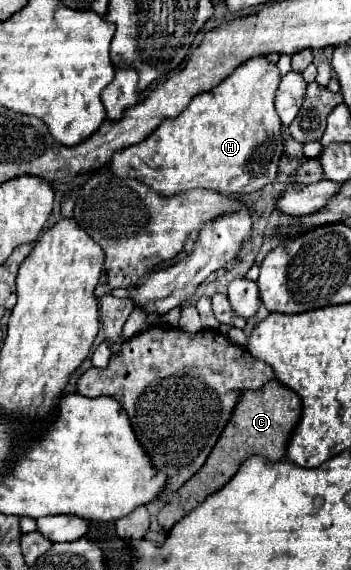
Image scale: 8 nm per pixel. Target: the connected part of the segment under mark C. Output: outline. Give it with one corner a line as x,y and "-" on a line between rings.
276,378
270,380
262,390
242,392
236,408
232,410
228,424
224,426
224,432
220,434
220,440
216,442
216,448
210,452
204,468
200,468
200,472
196,472
196,476
192,476
192,480
188,480
188,484
184,484
184,488
180,488
176,494
172,494
166,502
166,506
160,510
160,514
158,514
160,526
168,532
180,518
184,518
188,512
192,512
198,504
202,504
208,494
222,488
232,478
232,474
236,472
236,468
248,454
258,454
268,460
282,460
290,432
296,426
296,420
300,418
300,410
302,410
302,406
300,406
300,398
296,396
296,392
282,386

